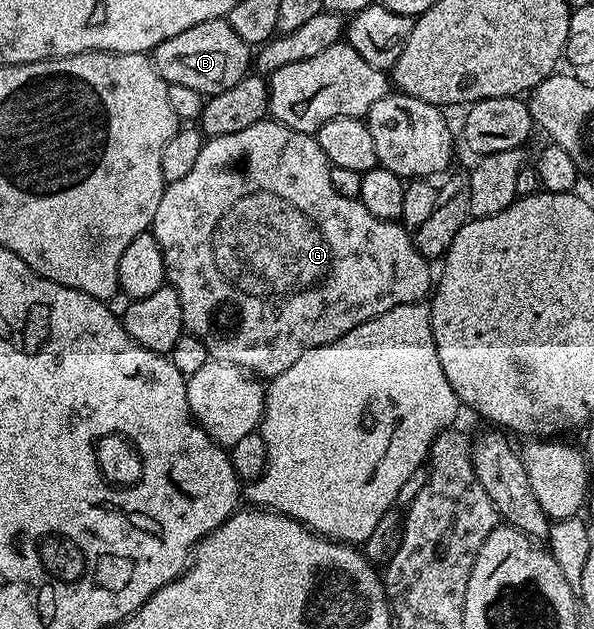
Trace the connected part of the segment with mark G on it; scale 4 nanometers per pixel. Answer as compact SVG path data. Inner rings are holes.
M264 118L253 126L248 126L246 130L237 130L237 134L210 137L204 143L193 170L189 170L185 178L177 178L177 182L164 187L161 206L157 206L157 214L149 231L161 248L167 271L166 283L177 290L177 298L181 298L183 327L190 335L205 342L205 350L210 359L229 362L259 378L270 378L289 370L289 366L293 366L293 362L297 362L297 358L301 358L305 350L325 346L349 334L349 330L385 314L385 310L393 310L393 306L417 304L428 299L433 288L433 268L431 272L427 265L430 264L428 257L422 256L417 246L413 246L402 223L373 218L373 214L365 210L360 200L341 198L341 194L333 190L332 167L325 158L325 150L321 150L318 139L312 133L298 132L273 119Z

